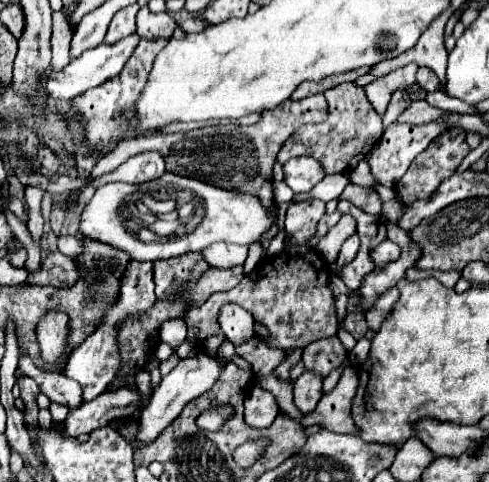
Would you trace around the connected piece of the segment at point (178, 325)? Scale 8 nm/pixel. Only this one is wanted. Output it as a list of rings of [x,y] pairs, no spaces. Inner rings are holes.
[[[172,319],[172,321],[166,321],[164,327],[160,327],[160,335],[162,335],[162,341],[172,345],[172,347],[178,347],[184,339],[186,339],[186,321],[184,319]]]

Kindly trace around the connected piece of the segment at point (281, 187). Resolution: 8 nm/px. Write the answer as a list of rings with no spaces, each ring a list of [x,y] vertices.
[[[282,181],[282,183],[274,183],[274,201],[280,205],[280,203],[290,203],[294,191],[288,189],[288,185]]]

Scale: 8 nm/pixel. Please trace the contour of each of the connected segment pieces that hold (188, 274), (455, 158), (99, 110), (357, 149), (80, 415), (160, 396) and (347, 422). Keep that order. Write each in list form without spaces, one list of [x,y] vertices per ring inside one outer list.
[[[184,253],[178,257],[154,261],[154,283],[158,299],[174,299],[174,293],[168,293],[168,283],[186,283],[194,281],[208,269],[208,263],[200,253]]]
[[[452,127],[448,133],[442,133],[436,137],[430,147],[420,153],[412,162],[408,168],[408,173],[400,179],[400,183],[396,185],[396,193],[400,197],[400,201],[404,205],[410,205],[410,201],[416,201],[416,199],[424,199],[424,197],[430,197],[430,193],[436,191],[436,187],[448,179],[456,167],[460,165],[460,161],[470,153],[470,147],[466,143],[466,133],[458,127]]]
[[[142,39],[136,47],[136,51],[132,53],[132,57],[128,59],[128,63],[124,65],[124,69],[120,71],[120,75],[116,75],[114,79],[102,83],[100,87],[94,87],[90,91],[86,91],[80,97],[74,97],[74,109],[82,111],[82,125],[84,125],[84,133],[86,139],[92,147],[108,147],[112,141],[120,141],[120,139],[130,139],[132,129],[136,125],[136,117],[132,113],[132,107],[136,103],[136,97],[140,93],[140,89],[144,89],[146,85],[146,77],[150,73],[152,67],[152,59],[160,53],[160,49],[164,49],[164,45],[168,43],[168,39],[158,39],[158,41],[148,41]]]
[[[342,83],[328,91],[328,119],[324,123],[302,125],[280,149],[278,161],[286,163],[292,157],[316,157],[322,165],[358,165],[368,155],[372,145],[380,139],[380,117],[364,97],[362,87],[354,83]]]
[[[120,389],[120,393],[104,391],[100,397],[90,403],[82,403],[78,409],[70,411],[64,421],[64,435],[78,437],[82,433],[92,433],[112,421],[112,417],[126,417],[136,409],[136,401],[142,401],[142,395],[128,393],[128,389]]]
[[[198,351],[190,359],[180,359],[180,363],[166,377],[162,377],[162,381],[154,389],[150,401],[142,407],[142,415],[138,419],[138,425],[140,427],[138,427],[138,433],[136,433],[136,443],[148,445],[148,443],[156,441],[156,437],[182,413],[182,409],[192,399],[200,397],[204,391],[208,391],[214,385],[214,381],[220,375],[220,371],[222,371],[222,365],[214,357],[208,357],[202,351]]]
[[[346,367],[338,385],[320,399],[320,403],[312,413],[300,419],[300,425],[302,427],[320,425],[322,429],[328,429],[334,433],[358,431],[350,417],[350,405],[352,405],[352,397],[356,395],[356,387],[358,387],[356,371],[352,367]]]

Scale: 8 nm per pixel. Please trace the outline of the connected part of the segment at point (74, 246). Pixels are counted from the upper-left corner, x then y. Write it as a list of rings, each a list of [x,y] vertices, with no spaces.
[[[60,235],[60,237],[58,237],[58,251],[64,253],[66,257],[76,259],[76,255],[82,253],[82,249],[84,249],[84,247],[82,247],[82,241],[76,239],[74,235]]]

